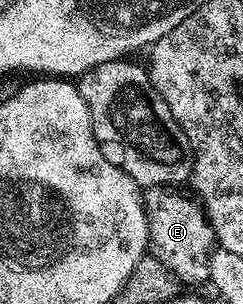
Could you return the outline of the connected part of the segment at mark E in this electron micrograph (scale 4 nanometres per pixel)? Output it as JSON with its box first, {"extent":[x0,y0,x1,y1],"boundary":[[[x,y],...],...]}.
{"extent":[142,186,216,285],"boundary":[[[174,186],[148,188],[143,191],[142,201],[148,220],[150,235],[149,255],[156,259],[178,280],[179,285],[206,284],[210,279],[210,253],[216,247],[214,231],[201,200],[189,191]]]}

